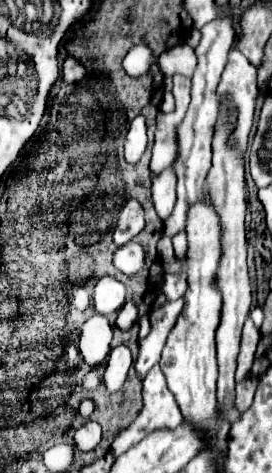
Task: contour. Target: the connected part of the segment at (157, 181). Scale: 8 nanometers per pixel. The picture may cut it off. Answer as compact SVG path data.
M165 169L163 173L159 173L159 177L153 177L153 205L157 215L165 221L175 205L175 171L173 169Z

